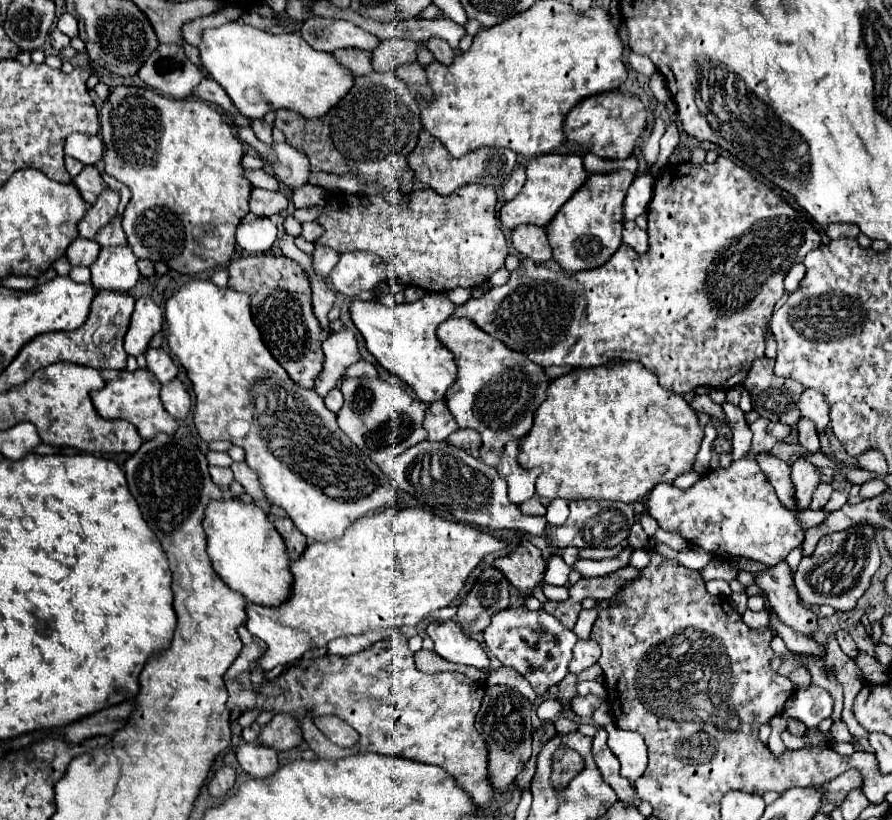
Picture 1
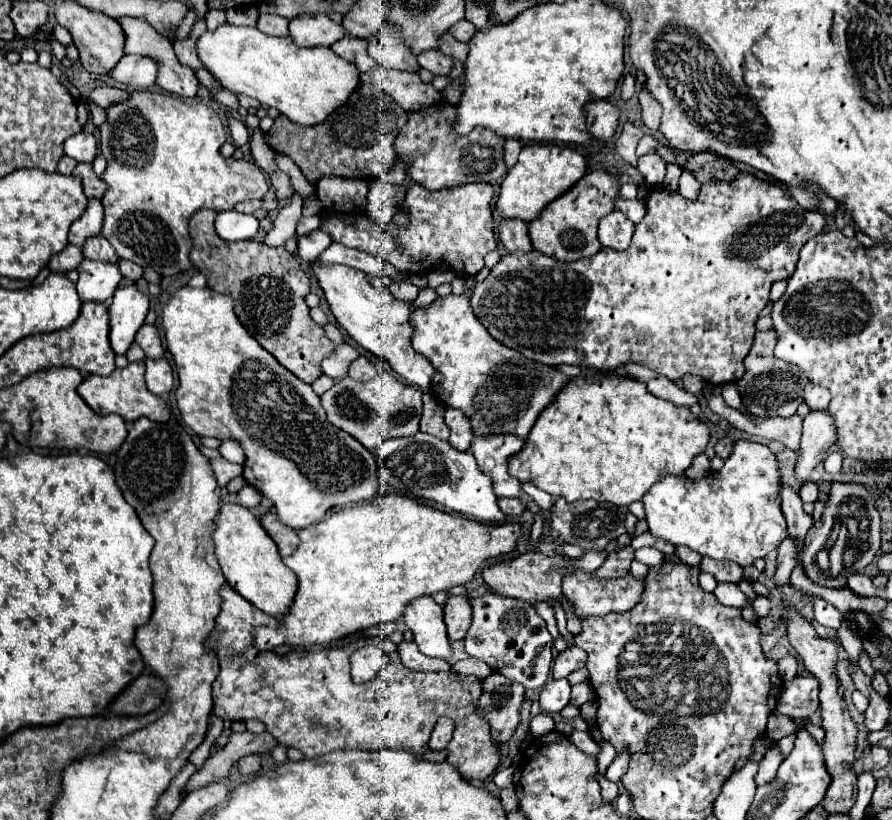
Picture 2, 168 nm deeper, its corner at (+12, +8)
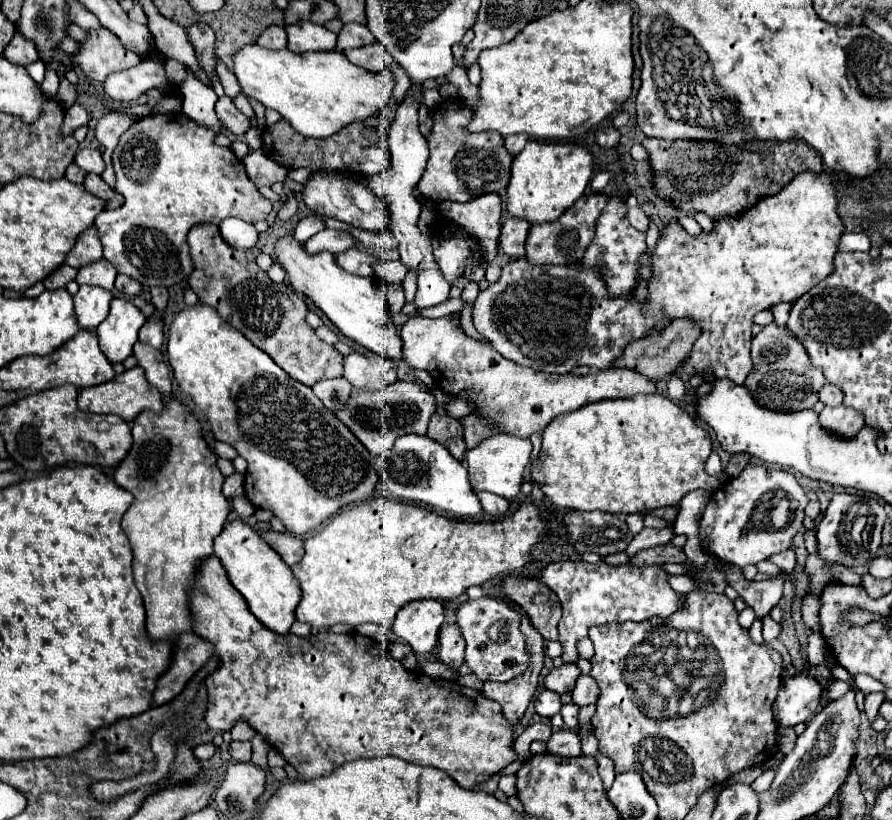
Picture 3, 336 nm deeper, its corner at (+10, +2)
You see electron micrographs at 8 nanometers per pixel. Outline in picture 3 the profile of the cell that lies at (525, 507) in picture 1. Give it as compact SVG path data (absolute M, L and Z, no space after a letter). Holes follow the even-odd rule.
M476 493L476 497L480 499L482 509L484 509L486 515L492 515L492 517L506 515L508 501L504 497L498 497L498 495L492 495L492 493Z

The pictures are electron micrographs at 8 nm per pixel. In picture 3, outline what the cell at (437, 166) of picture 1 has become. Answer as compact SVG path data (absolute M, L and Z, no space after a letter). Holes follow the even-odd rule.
M458 99L458 103L444 101L442 105L438 105L434 109L436 109L436 113L434 113L434 127L432 127L432 133L428 135L430 157L428 157L426 171L424 171L422 179L418 181L420 195L428 197L432 201L458 201L458 203L466 203L466 201L472 201L472 199L484 195L484 193L506 189L508 181L510 181L512 155L504 147L504 137L500 133L496 133L496 131L470 133L466 127L468 127L474 111L466 103L462 103L460 99Z

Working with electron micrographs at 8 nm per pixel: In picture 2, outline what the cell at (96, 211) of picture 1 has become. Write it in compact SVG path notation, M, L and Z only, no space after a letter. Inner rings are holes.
M88 199L86 211L82 213L80 219L76 219L70 227L70 235L68 241L72 245L80 245L86 241L86 237L94 237L100 233L102 229L102 219L104 219L104 207L102 207L102 199Z

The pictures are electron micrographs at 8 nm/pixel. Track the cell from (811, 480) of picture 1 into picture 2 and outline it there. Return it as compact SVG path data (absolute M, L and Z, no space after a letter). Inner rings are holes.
M812 411L802 421L802 439L800 439L800 451L794 463L794 475L798 483L806 483L812 469L824 461L828 449L834 441L834 421L830 421L830 415L826 411Z

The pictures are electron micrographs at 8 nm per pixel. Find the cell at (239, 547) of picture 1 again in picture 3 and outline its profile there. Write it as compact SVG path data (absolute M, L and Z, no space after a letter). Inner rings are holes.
M236 519L226 523L222 533L214 539L214 555L222 559L230 583L244 595L252 615L270 631L278 635L288 635L294 623L296 601L300 601L300 587L296 587L296 577L290 567L262 541L262 537L250 529L244 521Z

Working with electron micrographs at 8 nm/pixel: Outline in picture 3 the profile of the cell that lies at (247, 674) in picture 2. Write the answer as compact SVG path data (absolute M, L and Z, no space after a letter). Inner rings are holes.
M216 555L202 559L190 593L188 607L192 609L194 633L214 643L214 657L220 659L220 667L206 679L208 709L204 721L210 729L230 731L238 717L246 719L298 771L300 781L324 777L346 761L392 755L408 763L442 769L460 787L474 789L518 759L514 751L514 727L496 701L456 681L410 673L400 661L390 657L384 645L358 633L336 635L332 631L320 631L304 639L292 633L278 635L266 631L252 617L244 597L228 581Z

